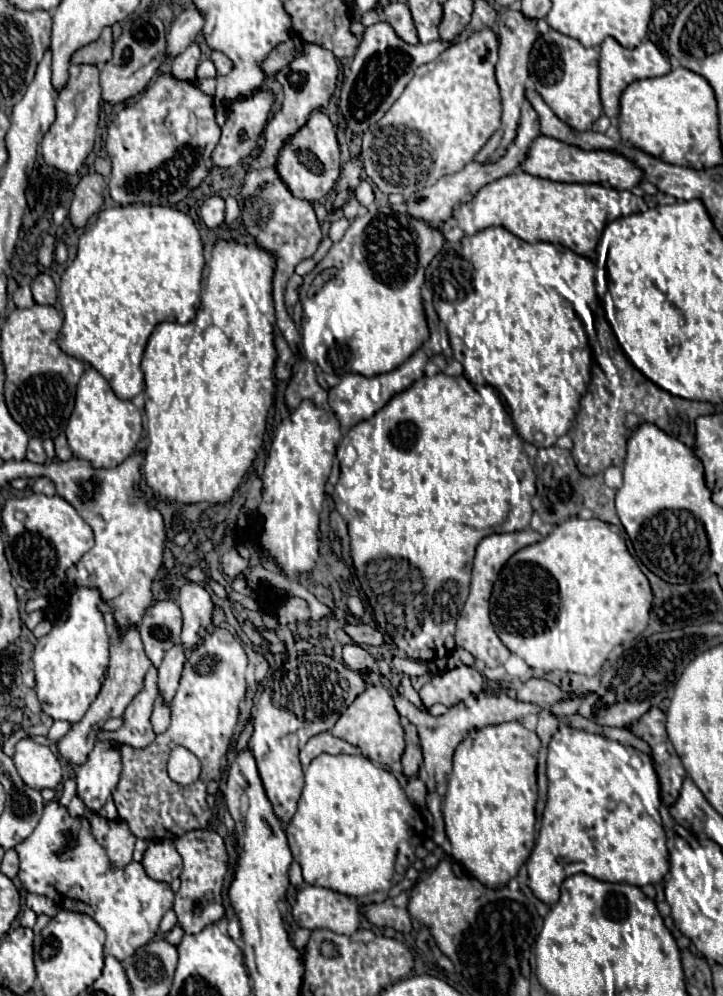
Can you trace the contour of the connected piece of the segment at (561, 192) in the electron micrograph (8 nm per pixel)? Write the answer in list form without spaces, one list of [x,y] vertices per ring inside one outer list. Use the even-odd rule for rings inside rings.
[[[515,172],[483,186],[471,202],[459,208],[457,227],[446,224],[440,232],[446,242],[455,243],[456,252],[461,252],[465,234],[475,234],[489,226],[503,226],[525,242],[553,242],[589,258],[597,248],[597,234],[601,238],[607,222],[639,212],[643,206],[644,200],[629,190],[599,184],[563,184]]]

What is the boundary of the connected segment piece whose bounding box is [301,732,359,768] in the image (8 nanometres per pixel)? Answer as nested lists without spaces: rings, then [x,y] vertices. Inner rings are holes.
[[[321,732],[317,736],[313,736],[301,750],[301,764],[303,768],[309,766],[309,762],[313,758],[317,758],[319,754],[359,754],[359,748],[355,748],[353,744],[333,736],[331,732]]]

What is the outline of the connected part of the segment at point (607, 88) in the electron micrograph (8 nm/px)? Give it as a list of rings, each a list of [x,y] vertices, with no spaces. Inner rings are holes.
[[[605,38],[601,44],[601,58],[599,58],[599,86],[601,86],[601,102],[603,102],[603,112],[609,118],[617,118],[619,114],[619,96],[629,86],[633,80],[639,78],[655,78],[663,76],[671,70],[669,60],[661,54],[661,50],[653,42],[641,42],[637,48],[623,48],[615,38]]]

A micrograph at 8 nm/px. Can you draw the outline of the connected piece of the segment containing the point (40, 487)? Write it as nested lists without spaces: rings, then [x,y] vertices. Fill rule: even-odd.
[[[43,476],[35,480],[33,490],[35,490],[35,492],[41,492],[41,494],[45,494],[45,496],[55,496],[55,486],[53,486],[53,480],[43,478]]]

